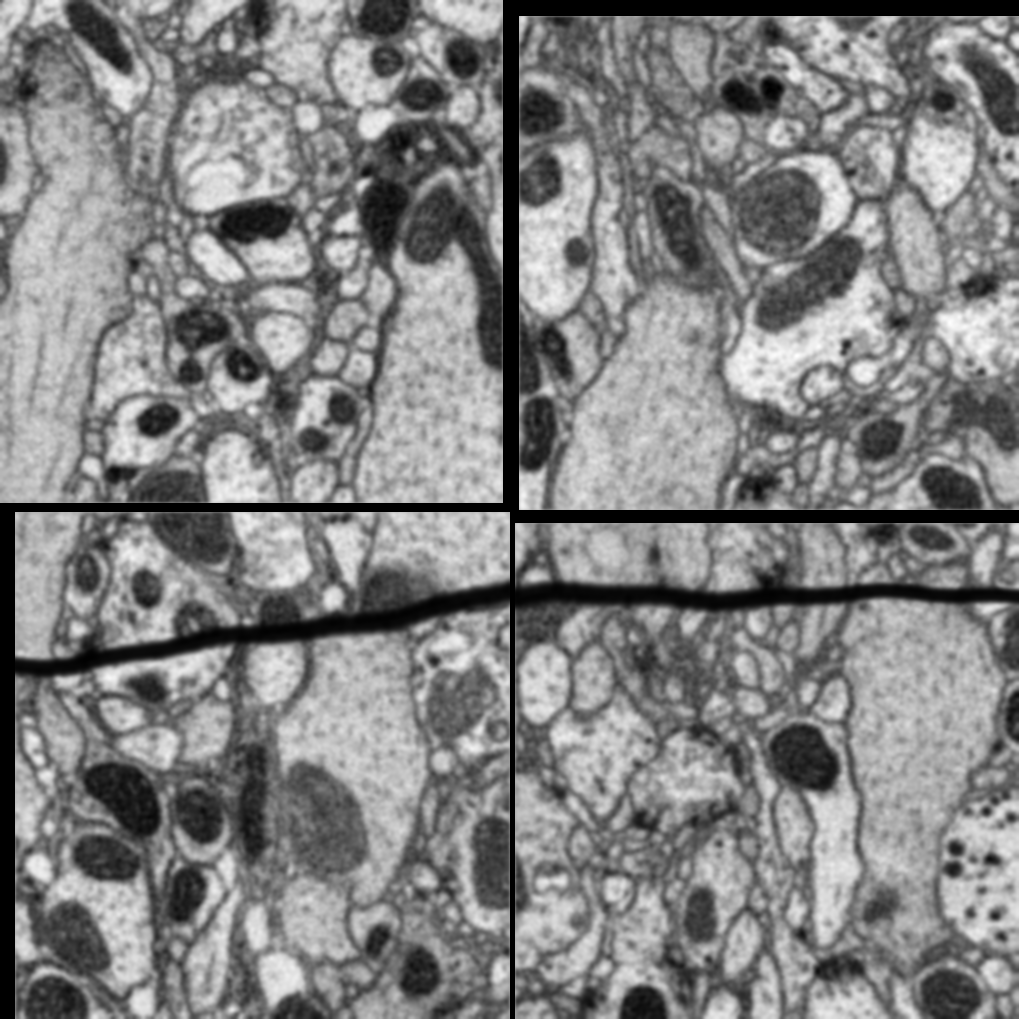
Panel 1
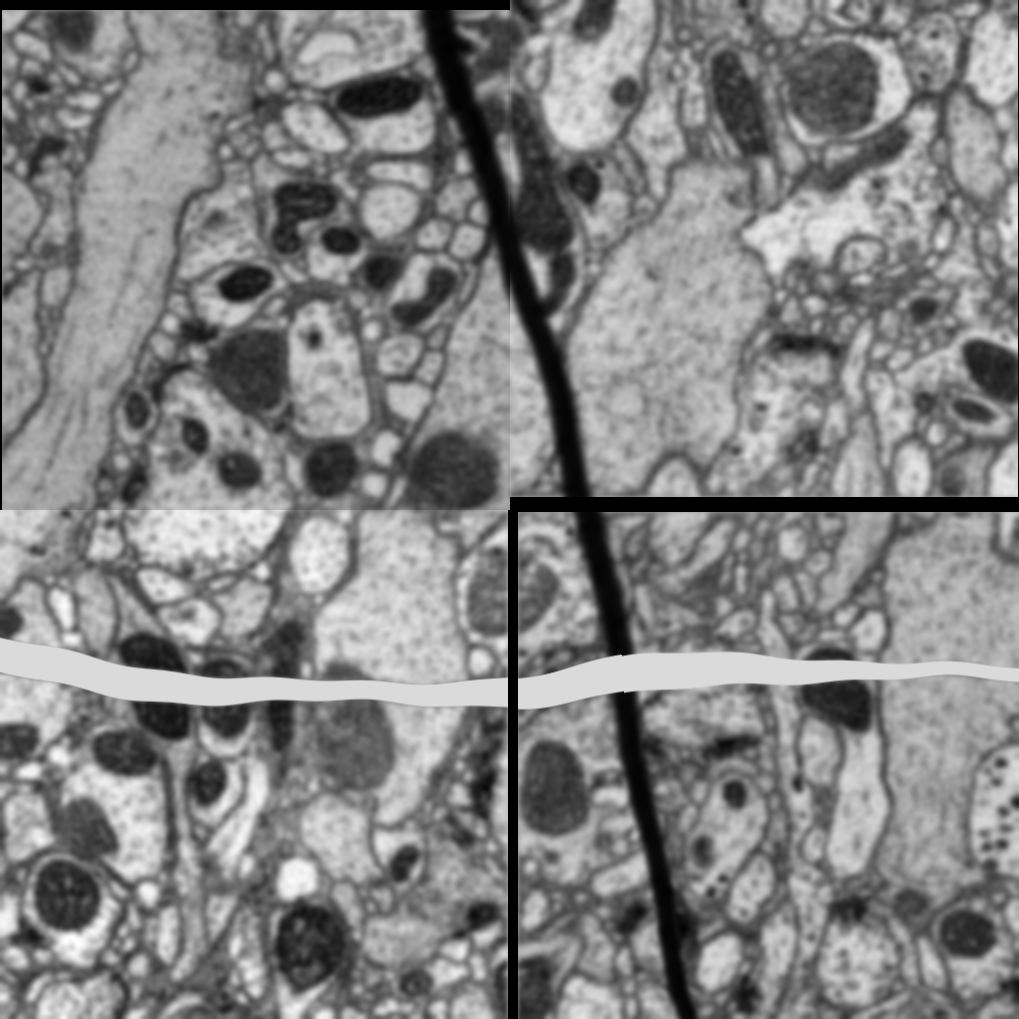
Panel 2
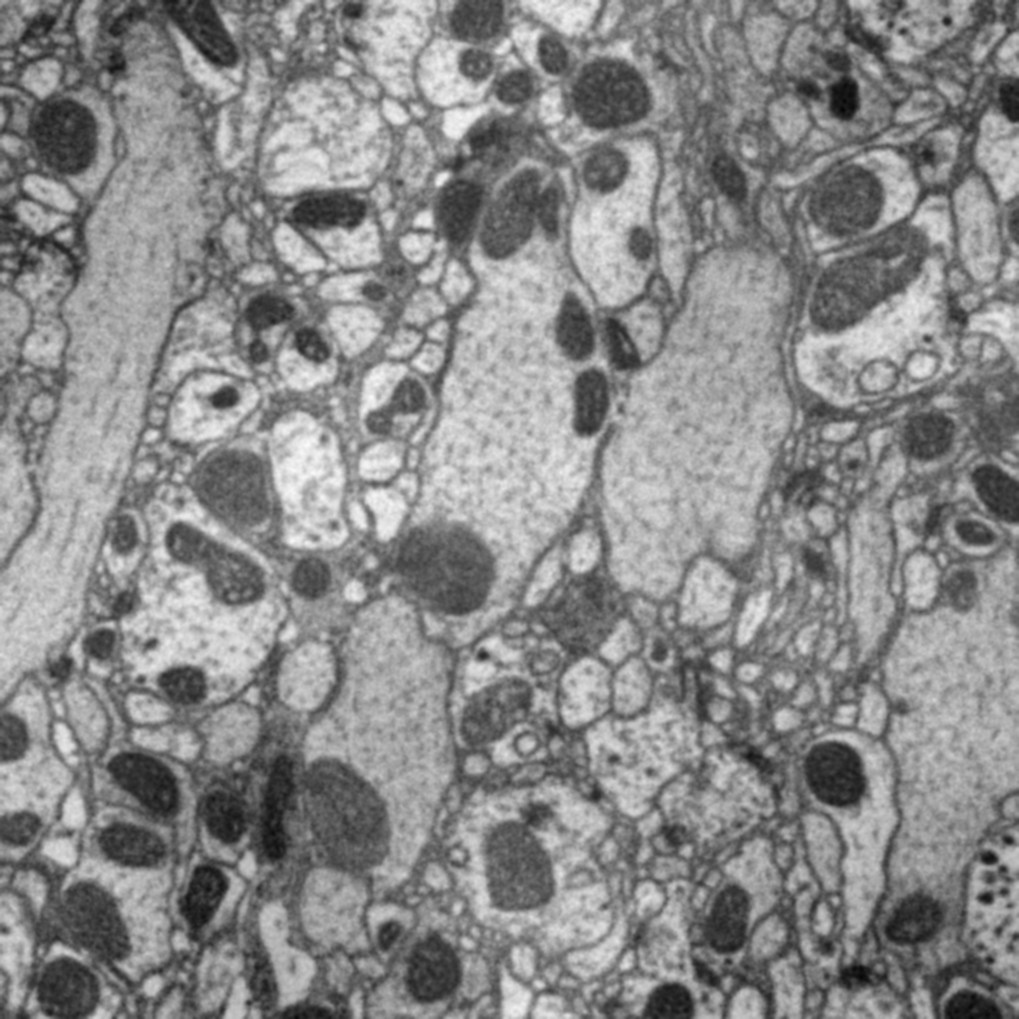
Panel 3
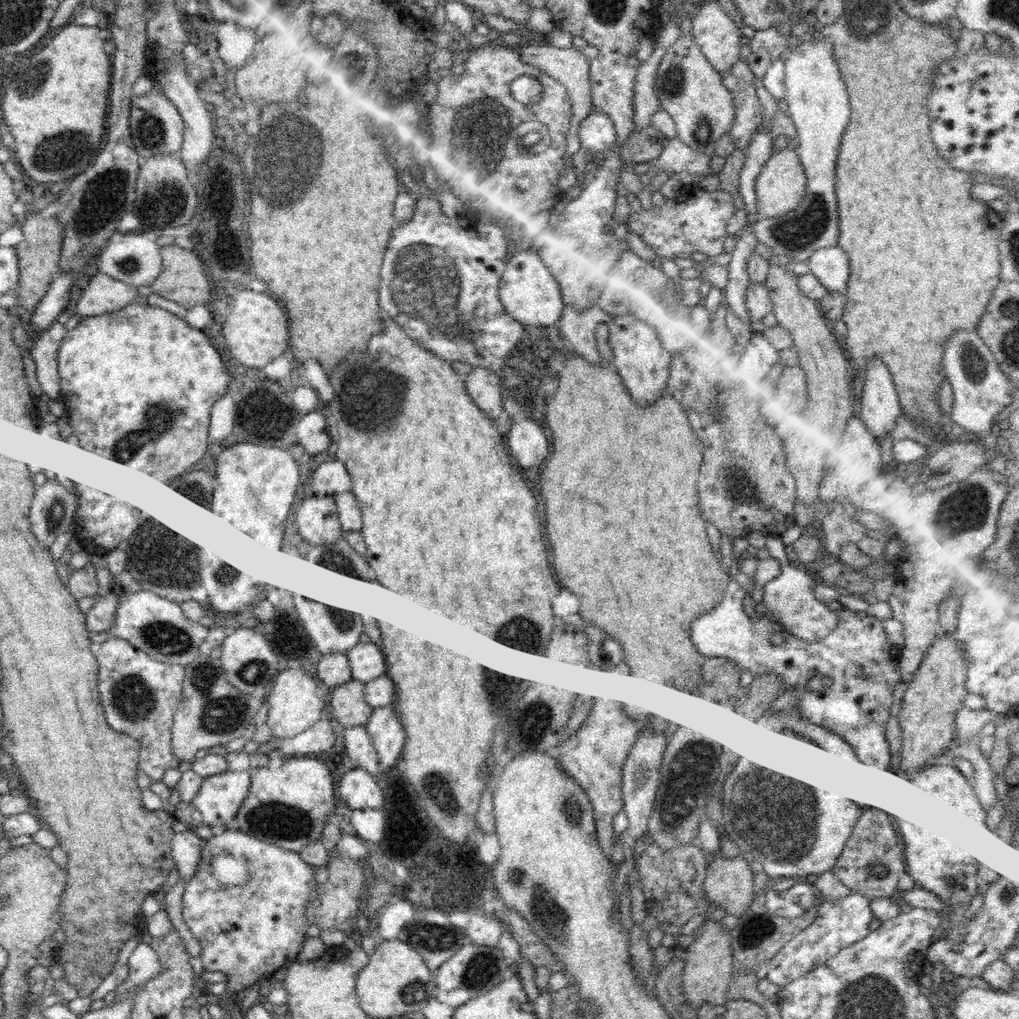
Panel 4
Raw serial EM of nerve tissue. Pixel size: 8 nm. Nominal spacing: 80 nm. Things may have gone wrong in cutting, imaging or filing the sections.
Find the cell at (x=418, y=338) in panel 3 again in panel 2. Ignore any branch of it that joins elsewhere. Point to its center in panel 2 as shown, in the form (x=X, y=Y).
(x=433, y=236)

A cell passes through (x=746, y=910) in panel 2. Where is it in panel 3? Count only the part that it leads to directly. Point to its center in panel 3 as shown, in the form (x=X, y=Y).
(x=771, y=936)

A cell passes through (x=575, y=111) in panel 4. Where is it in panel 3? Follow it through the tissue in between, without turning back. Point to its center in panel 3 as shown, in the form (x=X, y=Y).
(x=588, y=964)

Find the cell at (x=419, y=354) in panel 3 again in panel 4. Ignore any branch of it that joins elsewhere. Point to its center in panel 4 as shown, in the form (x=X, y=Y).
(x=367, y=662)

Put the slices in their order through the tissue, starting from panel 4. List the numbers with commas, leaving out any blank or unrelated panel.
4, 2, 1, 3

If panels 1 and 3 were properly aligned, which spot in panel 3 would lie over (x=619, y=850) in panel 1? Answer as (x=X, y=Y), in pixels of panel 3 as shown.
(x=651, y=854)

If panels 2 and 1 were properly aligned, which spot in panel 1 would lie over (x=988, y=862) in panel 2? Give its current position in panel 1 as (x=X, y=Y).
(x=965, y=924)

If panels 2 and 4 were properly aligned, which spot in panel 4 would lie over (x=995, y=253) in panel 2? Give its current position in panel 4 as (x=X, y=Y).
(x=949, y=617)

